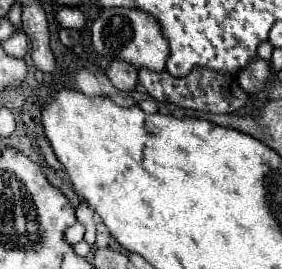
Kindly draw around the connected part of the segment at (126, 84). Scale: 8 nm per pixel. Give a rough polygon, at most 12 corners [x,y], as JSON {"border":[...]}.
{"border":[[114,60],[108,66],[110,82],[122,92],[138,84],[132,64]]}

